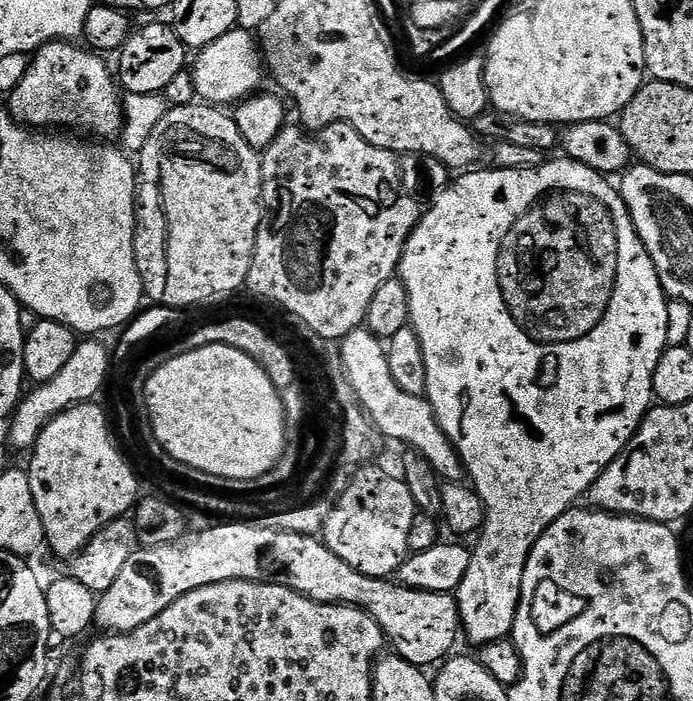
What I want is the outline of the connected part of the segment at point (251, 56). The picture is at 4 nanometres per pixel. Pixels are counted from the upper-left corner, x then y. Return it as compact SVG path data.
M233 30L227 32L222 38L218 38L209 48L203 49L196 60L196 69L191 69L195 95L208 106L224 106L220 104L239 105L246 101L257 91L256 87L260 84L260 72L262 76L262 56L258 51L257 41L253 35L246 30Z

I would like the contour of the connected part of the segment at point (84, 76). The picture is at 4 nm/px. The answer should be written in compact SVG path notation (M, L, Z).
M53 42L39 49L31 57L26 78L22 78L22 82L10 94L9 100L12 101L9 102L7 111L17 125L29 124L32 128L40 128L36 130L68 130L64 128L80 127L82 131L93 132L104 140L110 139L111 136L119 137L124 126L124 110L117 81L113 73L112 76L108 73L108 68L100 61L103 59L99 55L83 47L74 47L76 46L68 42Z

